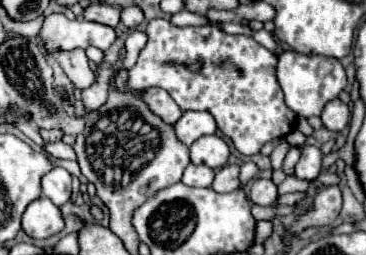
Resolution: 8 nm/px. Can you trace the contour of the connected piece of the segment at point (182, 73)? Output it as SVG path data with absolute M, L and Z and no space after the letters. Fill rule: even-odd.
M153 19L147 23L147 35L149 41L145 49L139 55L139 61L133 69L129 69L127 87L129 89L145 89L145 87L163 87L183 111L195 109L195 111L209 111L219 131L233 141L239 153L243 155L255 155L259 149L269 143L275 137L285 137L297 119L297 115L285 105L283 91L275 79L275 55L261 47L253 37L249 35L227 35L217 25L209 23L203 27L175 27L171 21L165 19ZM167 61L175 61L177 65L171 67ZM191 61L201 61L203 69L201 73L191 73L183 65Z

